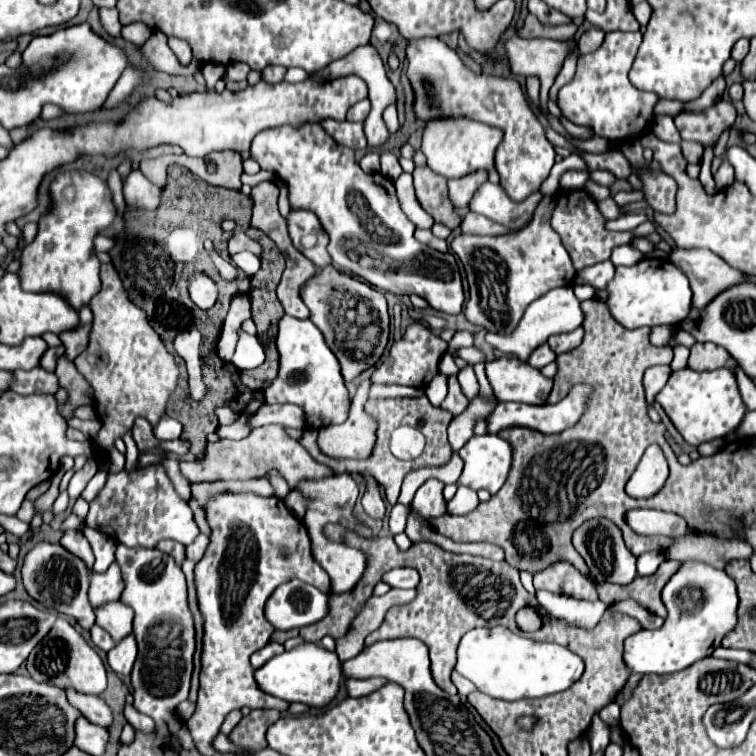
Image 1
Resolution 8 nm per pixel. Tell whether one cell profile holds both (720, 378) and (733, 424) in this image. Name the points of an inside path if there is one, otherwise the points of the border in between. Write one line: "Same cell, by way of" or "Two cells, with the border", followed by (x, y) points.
Same cell, by way of (732, 422)

